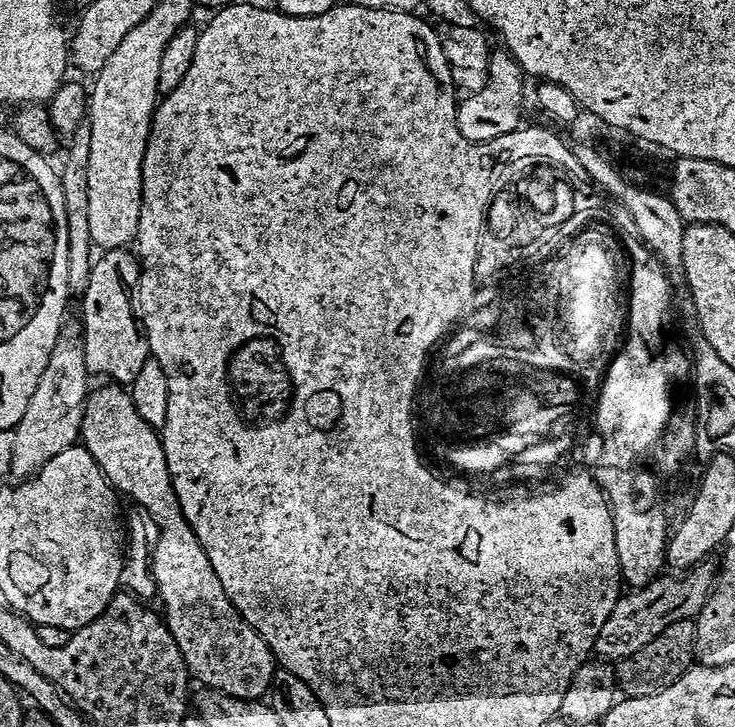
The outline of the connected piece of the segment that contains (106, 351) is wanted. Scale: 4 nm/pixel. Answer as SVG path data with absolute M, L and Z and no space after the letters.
M109 248L95 257L78 319L82 325L84 357L89 373L96 372L121 386L131 385L142 370L142 362L150 358L148 337L142 331L137 309L134 307L134 289L140 283L140 262L135 251L128 248Z

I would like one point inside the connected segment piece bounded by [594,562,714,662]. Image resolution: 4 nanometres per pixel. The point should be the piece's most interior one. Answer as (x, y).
(640, 614)

